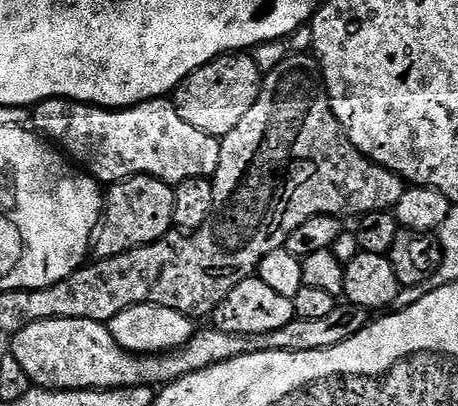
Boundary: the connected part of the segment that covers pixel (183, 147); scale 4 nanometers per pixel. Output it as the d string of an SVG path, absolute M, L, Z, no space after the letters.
M58 96L34 105L33 124L103 186L118 184L131 176L152 176L172 186L189 178L211 178L221 158L220 137L189 126L167 98L146 100L130 108L101 108Z

